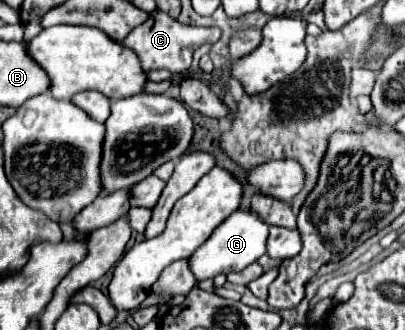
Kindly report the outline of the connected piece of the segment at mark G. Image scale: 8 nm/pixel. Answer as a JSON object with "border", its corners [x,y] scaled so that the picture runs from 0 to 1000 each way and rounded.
{"border":[[[583,636],[568,648],[558,673],[548,673],[523,715],[464,782],[469,818],[484,836],[484,848],[514,848],[538,830],[568,830],[568,824],[593,824],[612,800],[632,794],[647,770],[657,770],[657,721],[662,721],[662,679],[642,667],[637,648],[622,648],[617,636],[598,642]]]}

